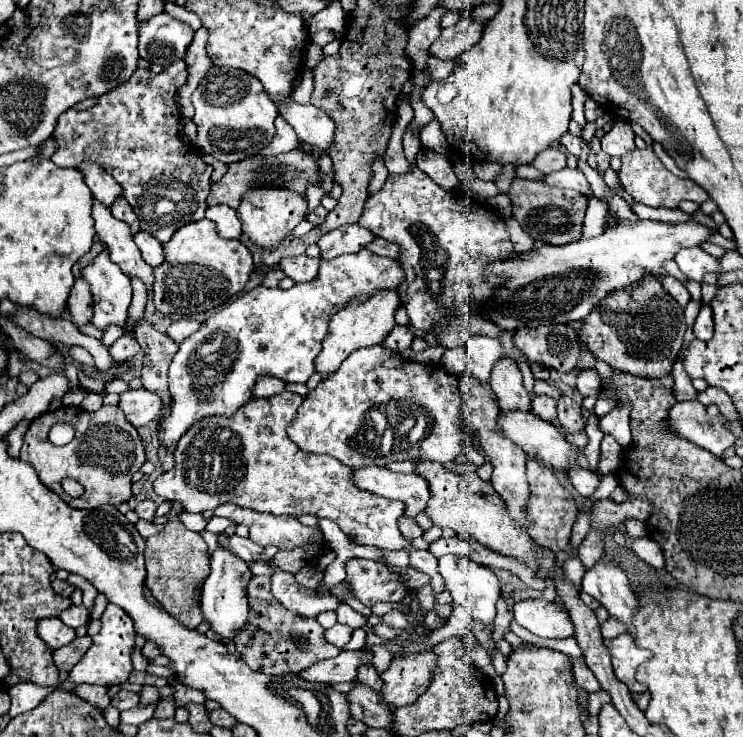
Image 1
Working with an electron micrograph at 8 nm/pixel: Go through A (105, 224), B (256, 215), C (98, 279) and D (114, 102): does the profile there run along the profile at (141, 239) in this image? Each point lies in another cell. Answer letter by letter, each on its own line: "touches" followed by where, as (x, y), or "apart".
A: touches (141, 253)
B: apart
C: apart
D: touches (151, 235)

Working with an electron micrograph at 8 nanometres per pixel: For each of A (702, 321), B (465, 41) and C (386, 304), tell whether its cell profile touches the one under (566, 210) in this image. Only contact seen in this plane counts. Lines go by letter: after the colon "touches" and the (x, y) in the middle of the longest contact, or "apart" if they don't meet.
A: apart
B: apart
C: apart

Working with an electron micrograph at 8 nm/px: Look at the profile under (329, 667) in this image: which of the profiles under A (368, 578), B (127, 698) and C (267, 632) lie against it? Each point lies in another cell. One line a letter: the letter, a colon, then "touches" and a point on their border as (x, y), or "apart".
A: apart
B: apart
C: touches (319, 660)

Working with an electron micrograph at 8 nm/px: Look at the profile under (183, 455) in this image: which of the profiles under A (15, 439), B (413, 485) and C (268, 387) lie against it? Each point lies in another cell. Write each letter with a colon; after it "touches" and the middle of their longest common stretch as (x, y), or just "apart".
A: apart
B: touches (377, 493)
C: touches (269, 396)

